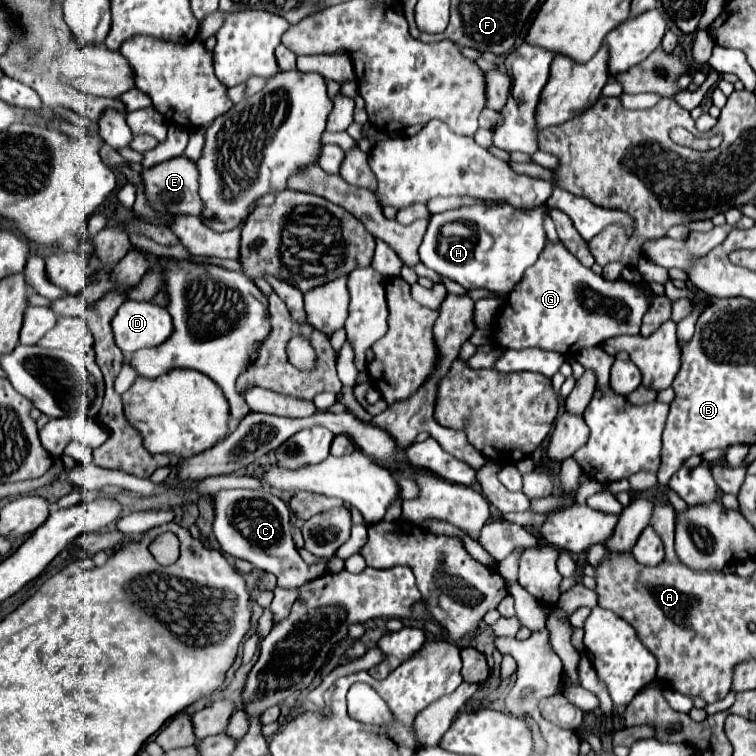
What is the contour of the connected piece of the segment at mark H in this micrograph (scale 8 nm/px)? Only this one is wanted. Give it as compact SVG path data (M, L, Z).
M463 206L433 214L419 258L431 270L453 278L463 288L485 288L495 294L509 294L523 280L523 274L545 248L543 214L547 206L533 210L505 206Z

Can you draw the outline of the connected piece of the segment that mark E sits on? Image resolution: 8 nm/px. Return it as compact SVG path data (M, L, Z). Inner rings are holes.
M181 156L181 158L171 158L165 160L141 174L143 180L143 194L147 198L147 204L155 212L165 212L165 214L199 214L201 212L201 200L197 194L197 168L195 164Z

